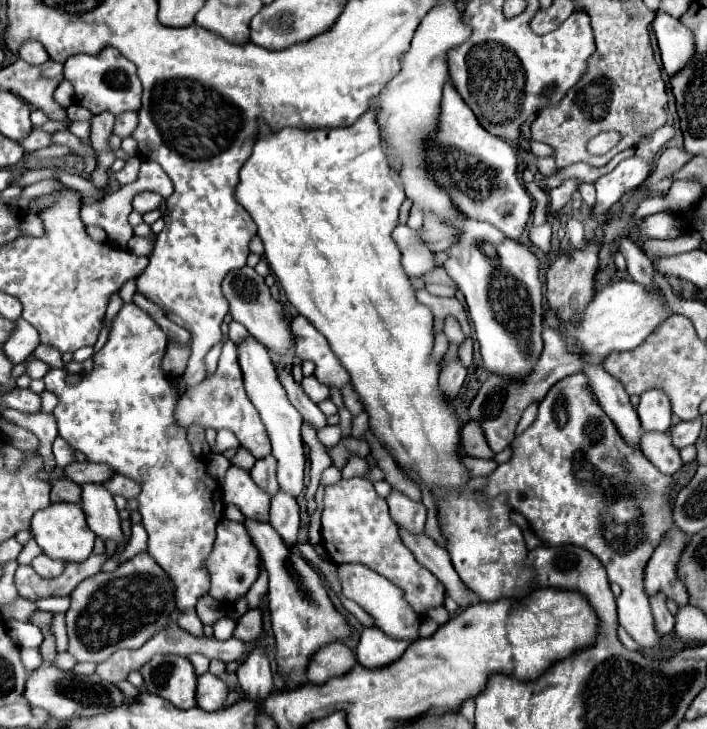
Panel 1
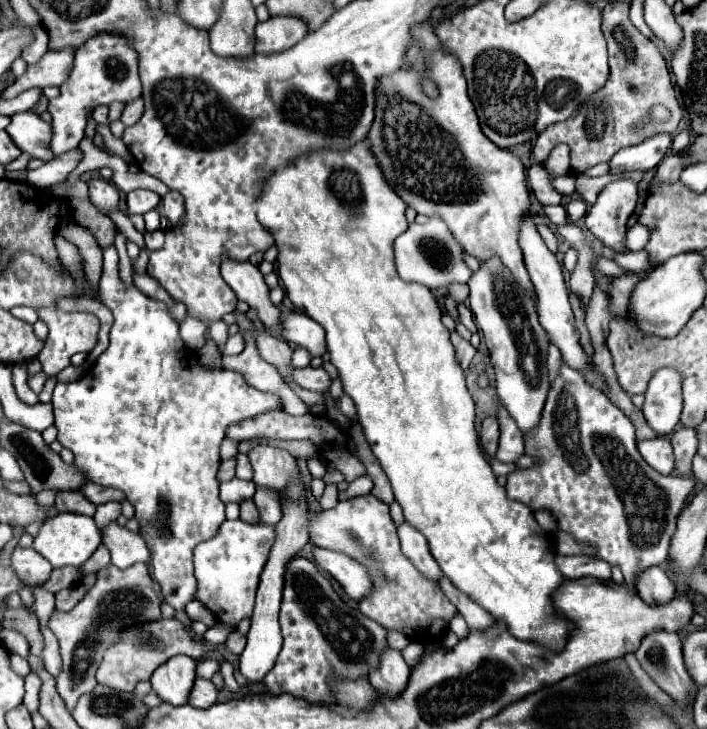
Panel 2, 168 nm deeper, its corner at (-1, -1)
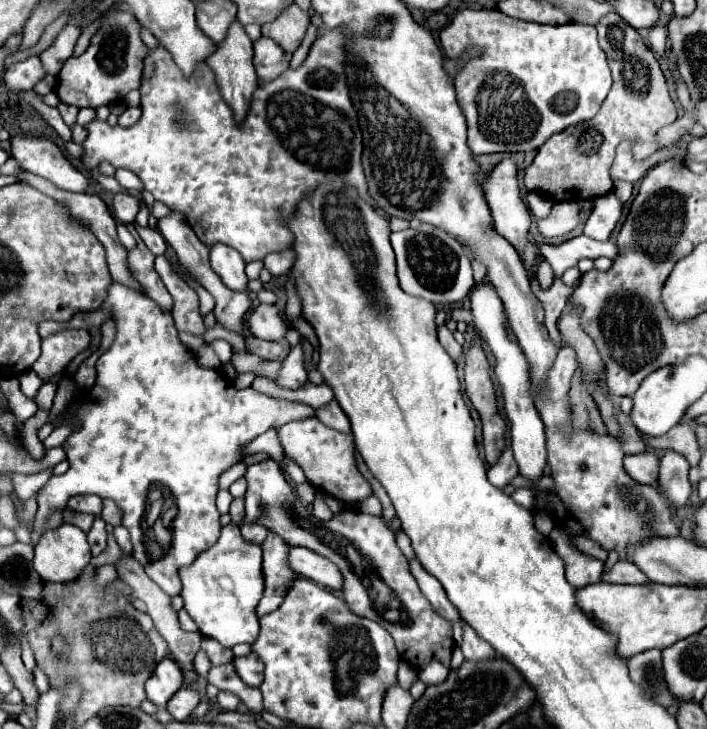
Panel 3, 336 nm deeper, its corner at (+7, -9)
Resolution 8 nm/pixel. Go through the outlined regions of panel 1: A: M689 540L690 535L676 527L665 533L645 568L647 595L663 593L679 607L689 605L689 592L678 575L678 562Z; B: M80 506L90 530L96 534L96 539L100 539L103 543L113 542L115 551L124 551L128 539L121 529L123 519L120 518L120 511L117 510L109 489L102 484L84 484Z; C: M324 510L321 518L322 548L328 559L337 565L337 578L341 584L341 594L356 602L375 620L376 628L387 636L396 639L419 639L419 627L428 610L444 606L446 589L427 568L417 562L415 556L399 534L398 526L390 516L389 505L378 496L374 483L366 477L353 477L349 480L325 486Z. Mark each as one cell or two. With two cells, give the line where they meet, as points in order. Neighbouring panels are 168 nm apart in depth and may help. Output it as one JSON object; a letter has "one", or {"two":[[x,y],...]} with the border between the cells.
{"A":"one","B":"one","C":{"two":[[337,565],[343,562],[357,562],[374,569],[402,592],[406,602],[421,618]]}}

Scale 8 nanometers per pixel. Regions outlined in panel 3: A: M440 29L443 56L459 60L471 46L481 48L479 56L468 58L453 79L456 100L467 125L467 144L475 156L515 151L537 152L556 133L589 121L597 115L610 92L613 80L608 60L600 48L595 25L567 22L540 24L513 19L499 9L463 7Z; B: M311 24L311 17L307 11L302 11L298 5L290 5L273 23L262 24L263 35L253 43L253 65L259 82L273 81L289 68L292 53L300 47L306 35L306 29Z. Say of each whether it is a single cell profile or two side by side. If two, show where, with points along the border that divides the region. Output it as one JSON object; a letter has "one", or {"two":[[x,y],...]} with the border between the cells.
{"A":"one","B":{"two":[[262,36],[271,38],[286,53],[291,54]]}}

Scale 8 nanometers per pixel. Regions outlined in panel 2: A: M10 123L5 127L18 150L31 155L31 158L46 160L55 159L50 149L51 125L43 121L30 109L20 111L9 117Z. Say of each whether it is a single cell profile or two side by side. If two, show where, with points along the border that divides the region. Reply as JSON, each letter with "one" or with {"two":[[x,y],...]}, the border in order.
{"A":"one"}

